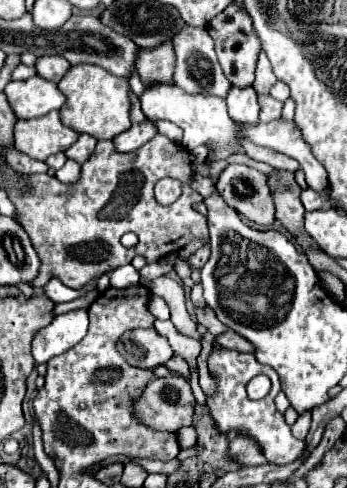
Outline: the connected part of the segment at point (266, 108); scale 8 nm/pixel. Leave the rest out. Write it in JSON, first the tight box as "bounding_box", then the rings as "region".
{"bounding_box":[258,96,282,120],"region":[[[258,96],[260,102],[260,120],[276,120],[282,112],[282,102],[272,96]]]}

